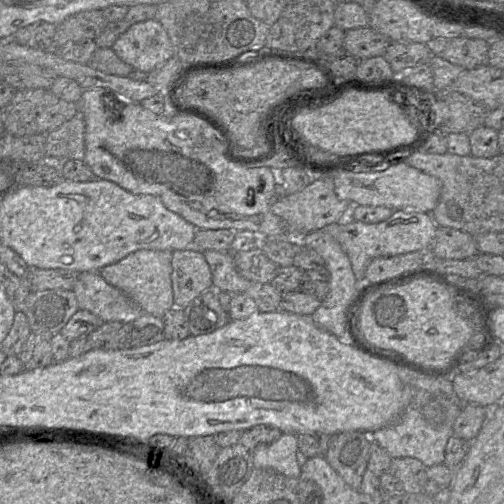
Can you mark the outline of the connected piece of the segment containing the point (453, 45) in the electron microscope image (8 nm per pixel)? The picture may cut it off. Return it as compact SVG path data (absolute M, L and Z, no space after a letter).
M462 36L448 40L450 41L445 50L434 56L440 56L464 69L473 69L488 64L490 43L487 41Z

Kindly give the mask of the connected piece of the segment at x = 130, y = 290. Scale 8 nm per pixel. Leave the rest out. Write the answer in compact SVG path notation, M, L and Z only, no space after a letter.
M141 249L116 263L103 267L99 273L106 282L127 295L143 312L163 317L169 309L175 307L171 261L172 251Z

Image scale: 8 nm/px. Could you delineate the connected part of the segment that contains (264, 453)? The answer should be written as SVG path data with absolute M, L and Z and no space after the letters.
M282 433L268 445L259 445L252 453L253 465L257 469L272 469L287 477L301 476L301 466L296 457L297 434Z

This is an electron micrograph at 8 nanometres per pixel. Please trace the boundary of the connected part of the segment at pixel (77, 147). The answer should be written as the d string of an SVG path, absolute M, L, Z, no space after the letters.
M80 112L45 135L44 154L84 161L85 122Z

